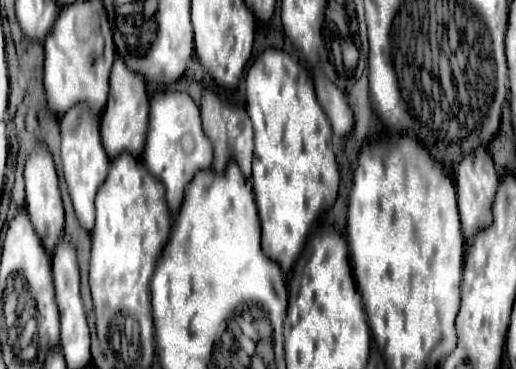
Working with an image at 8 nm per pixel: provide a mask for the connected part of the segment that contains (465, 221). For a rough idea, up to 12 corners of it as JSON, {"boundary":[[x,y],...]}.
{"boundary":[[485,147],[455,171],[469,245],[493,221],[497,169]]}

